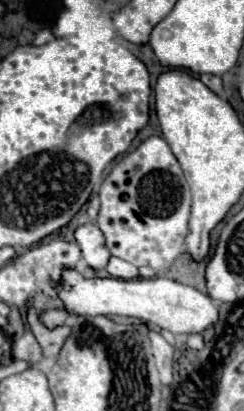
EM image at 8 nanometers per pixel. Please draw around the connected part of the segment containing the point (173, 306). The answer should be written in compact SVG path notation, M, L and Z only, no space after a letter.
M63 268L61 282L69 286L63 290L55 284L57 296L63 300L69 312L75 314L103 314L103 316L131 316L149 324L157 324L173 334L195 334L217 322L217 306L207 294L195 290L193 286L179 284L169 278L149 278L149 280L121 280L121 278L85 278L75 268Z

